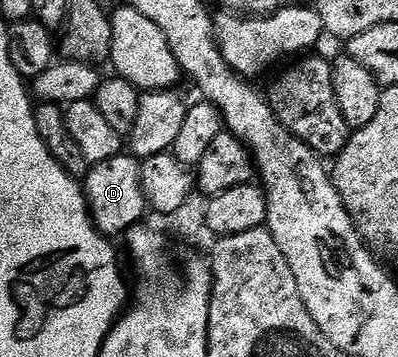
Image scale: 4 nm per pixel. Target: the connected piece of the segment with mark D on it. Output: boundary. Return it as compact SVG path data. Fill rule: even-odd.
M120 153L117 157L109 157L109 161L92 163L87 178L82 180L83 194L87 196L87 210L97 230L105 236L126 236L133 227L144 222L143 214L149 208L145 201L145 193L141 193L140 160L130 153Z

